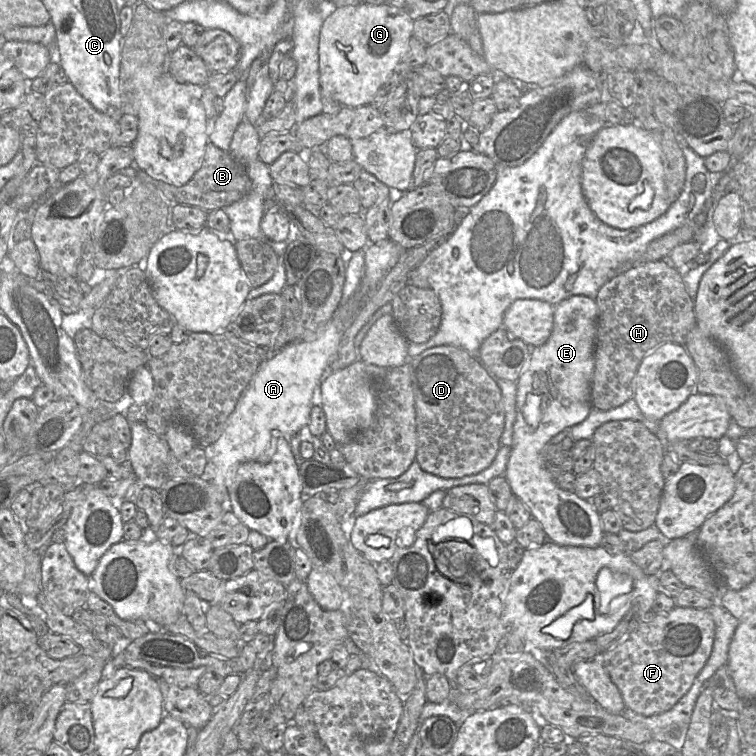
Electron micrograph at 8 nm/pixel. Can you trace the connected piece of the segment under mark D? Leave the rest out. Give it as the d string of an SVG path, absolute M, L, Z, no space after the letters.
M453 345L434 346L410 358L410 377L416 411L417 450L420 467L442 478L462 478L481 472L495 458L504 430L503 397L496 378L479 359Z

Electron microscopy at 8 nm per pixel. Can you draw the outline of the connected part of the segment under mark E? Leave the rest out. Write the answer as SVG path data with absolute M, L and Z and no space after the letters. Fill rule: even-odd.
M572 295L554 306L553 329L548 340L532 349L531 358L518 378L516 419L513 443L505 476L513 494L529 508L547 535L547 540L561 546L594 548L601 545L604 535L600 514L589 500L582 499L574 491L563 490L550 476L543 461L543 448L560 432L583 422L593 408L591 382L594 372L598 308L595 299L585 295Z

